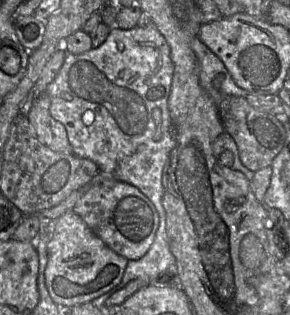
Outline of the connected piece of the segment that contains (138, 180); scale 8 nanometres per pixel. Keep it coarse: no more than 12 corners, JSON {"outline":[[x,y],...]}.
{"outline":[[152,22],[66,53],[45,90],[73,155],[159,227],[116,290],[169,284],[170,47]]}

